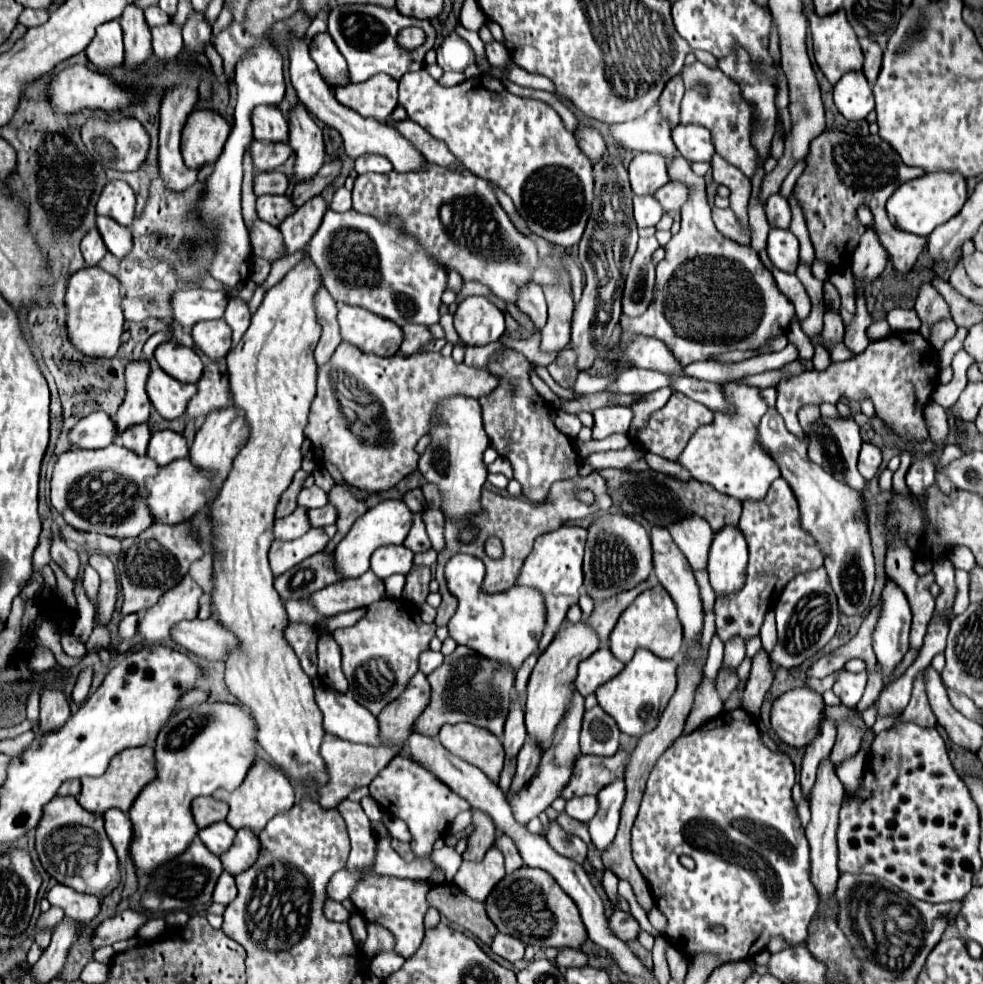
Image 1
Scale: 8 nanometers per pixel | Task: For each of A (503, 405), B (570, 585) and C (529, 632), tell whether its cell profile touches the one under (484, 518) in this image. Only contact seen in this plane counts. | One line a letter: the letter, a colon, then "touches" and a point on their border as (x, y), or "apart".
A: touches (549, 490)
B: touches (533, 546)
C: touches (484, 573)

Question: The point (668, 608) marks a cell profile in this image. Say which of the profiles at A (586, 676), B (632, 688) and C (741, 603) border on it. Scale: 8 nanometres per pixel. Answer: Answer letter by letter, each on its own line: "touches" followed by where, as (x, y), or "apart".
A: touches (614, 655)
B: touches (652, 654)
C: apart

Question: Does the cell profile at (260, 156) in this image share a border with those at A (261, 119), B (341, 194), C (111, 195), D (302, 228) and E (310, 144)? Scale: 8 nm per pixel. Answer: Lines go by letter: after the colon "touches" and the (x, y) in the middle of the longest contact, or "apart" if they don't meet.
A: touches (270, 141)
B: apart
C: apart
D: apart
E: touches (290, 146)

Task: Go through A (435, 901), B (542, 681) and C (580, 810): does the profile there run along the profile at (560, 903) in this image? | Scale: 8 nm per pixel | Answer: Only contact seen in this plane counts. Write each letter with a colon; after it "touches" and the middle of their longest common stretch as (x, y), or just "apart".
A: touches (488, 917)
B: apart
C: apart

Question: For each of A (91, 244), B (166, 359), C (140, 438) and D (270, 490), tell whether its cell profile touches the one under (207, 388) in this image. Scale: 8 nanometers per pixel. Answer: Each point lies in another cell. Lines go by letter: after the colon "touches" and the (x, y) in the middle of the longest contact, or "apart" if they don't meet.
A: apart
B: touches (201, 373)
C: apart
D: touches (229, 383)

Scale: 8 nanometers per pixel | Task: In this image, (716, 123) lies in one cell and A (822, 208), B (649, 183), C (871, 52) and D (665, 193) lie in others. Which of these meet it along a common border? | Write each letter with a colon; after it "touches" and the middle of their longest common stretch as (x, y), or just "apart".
A: apart
B: apart
C: apart
D: apart

